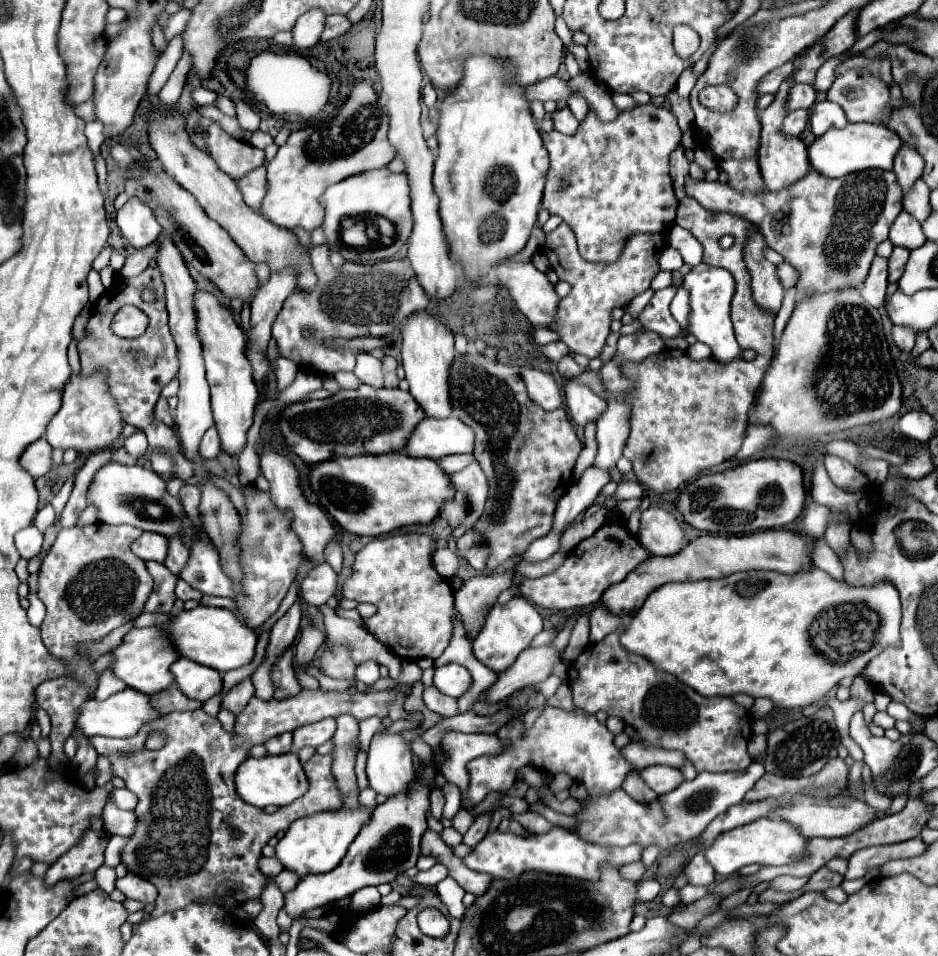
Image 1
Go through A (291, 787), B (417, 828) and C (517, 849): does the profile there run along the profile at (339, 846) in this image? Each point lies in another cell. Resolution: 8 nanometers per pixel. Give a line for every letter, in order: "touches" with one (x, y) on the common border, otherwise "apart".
A: apart
B: touches (339, 861)
C: apart

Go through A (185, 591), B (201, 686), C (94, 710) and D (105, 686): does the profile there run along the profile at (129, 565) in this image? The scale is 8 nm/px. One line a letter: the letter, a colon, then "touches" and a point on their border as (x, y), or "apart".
A: apart
B: apart
C: touches (78, 711)
D: touches (96, 685)

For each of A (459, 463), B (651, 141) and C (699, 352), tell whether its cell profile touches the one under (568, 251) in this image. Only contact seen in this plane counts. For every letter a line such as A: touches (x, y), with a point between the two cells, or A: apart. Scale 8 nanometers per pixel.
A: apart
B: touches (619, 253)
C: apart

